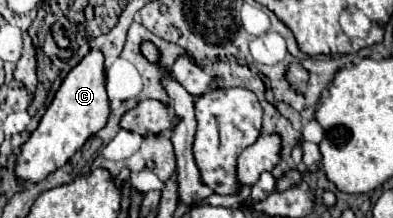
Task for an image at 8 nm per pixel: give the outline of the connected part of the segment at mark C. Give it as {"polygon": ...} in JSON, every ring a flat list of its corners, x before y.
{"polygon":[[91,49,63,79,63,83,61,83,59,91,55,93,51,105,47,107,45,115,41,117,39,127,31,133,29,141,23,143,23,147,21,147,21,153,17,157,17,177,19,179,23,179,25,183,43,181,49,173,63,167,85,145,85,141,89,137,93,137,99,129,105,127,107,117,109,117,109,97,105,95,105,65,103,65,103,61,105,61,105,57,101,55,101,51]]}

